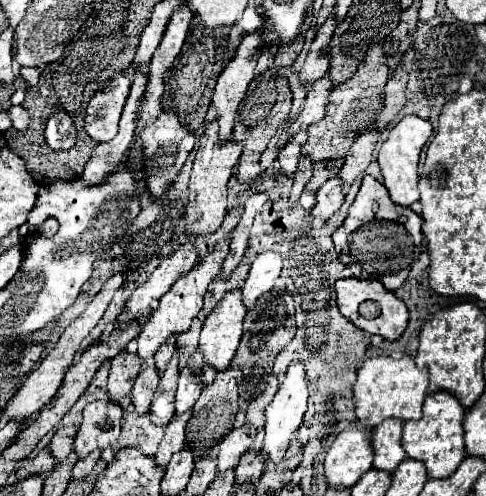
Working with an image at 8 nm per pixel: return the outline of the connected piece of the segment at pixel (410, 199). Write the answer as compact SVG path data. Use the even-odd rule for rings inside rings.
M406 115L388 135L388 139L382 143L378 153L378 163L384 175L384 187L390 193L390 199L396 205L410 207L420 199L418 193L418 159L420 151L426 145L426 141L432 135L432 123L426 119L420 119L418 115Z

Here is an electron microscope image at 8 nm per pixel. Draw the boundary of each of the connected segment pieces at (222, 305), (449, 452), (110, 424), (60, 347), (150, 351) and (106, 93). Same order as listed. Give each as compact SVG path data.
M228 291L222 301L204 319L200 333L200 351L206 363L224 371L234 359L242 337L242 321L246 317L246 307L242 303L242 291Z
M438 391L426 397L420 421L404 423L402 447L408 459L416 459L426 465L426 473L430 479L450 477L452 471L456 471L458 465L464 461L466 451L464 451L462 419L464 419L464 407L458 403L458 399L446 391Z
M94 401L86 405L84 419L78 429L74 451L78 457L86 457L94 449L106 449L112 445L122 427L122 405L110 401Z
M116 273L116 275L112 275L112 277L104 283L104 287L100 289L100 293L88 303L88 307L84 309L84 313L82 313L80 317L76 317L76 319L66 327L66 331L60 335L58 343L50 349L50 353L42 359L42 363L30 373L30 377L28 377L26 383L24 383L24 387L18 389L18 393L8 401L8 405L2 409L2 417L6 417L8 421L12 421L12 419L22 419L22 417L32 417L32 415L36 415L46 403L50 403L52 395L54 395L54 393L58 391L58 387L62 385L62 379L64 379L68 367L72 365L74 355L76 355L76 351L80 349L82 339L88 337L88 333L96 327L96 323L100 321L100 317L102 317L104 311L108 309L114 291L124 283L124 277L126 277L126 273Z
M208 261L208 265L196 265L196 275L188 277L186 291L172 293L172 299L170 299L170 301L162 301L162 305L152 313L150 321L144 325L140 337L136 339L136 341L138 341L138 355L140 355L142 359L154 357L156 349L158 349L170 335L176 335L176 333L182 333L182 331L188 329L188 323L200 313L204 293L206 293L210 281L214 279L214 275L216 275L218 271L220 271L220 261Z
M120 71L120 73L114 73L110 77L110 83L102 89L102 91L96 91L94 97L90 99L88 103L88 109L86 109L86 117L84 117L84 131L98 143L104 143L104 141L110 141L114 139L114 135L118 133L118 121L120 121L120 115L122 115L122 107L126 103L126 97L130 93L130 85L132 81L128 79L128 73L126 71Z

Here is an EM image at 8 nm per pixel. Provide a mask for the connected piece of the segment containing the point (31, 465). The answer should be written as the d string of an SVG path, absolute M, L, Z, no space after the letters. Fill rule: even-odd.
M44 449L44 451L40 451L38 455L36 455L34 459L26 461L26 463L18 469L18 473L16 473L16 477L18 477L18 479L26 479L26 477L30 477L30 475L48 477L48 475L52 473L52 469L54 469L56 461L54 461L54 457L50 455L50 451L48 451L48 449ZM38 455L48 455L48 457L38 457Z

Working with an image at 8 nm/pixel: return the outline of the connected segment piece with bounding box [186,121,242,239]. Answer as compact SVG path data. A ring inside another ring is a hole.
M218 121L208 123L204 129L204 135L200 137L200 147L196 151L194 167L192 167L192 177L188 185L188 205L186 205L186 229L192 233L196 239L206 239L212 235L220 225L226 215L226 197L228 197L228 179L232 177L234 165L238 165L242 153L242 145L234 141L220 141L218 139Z

